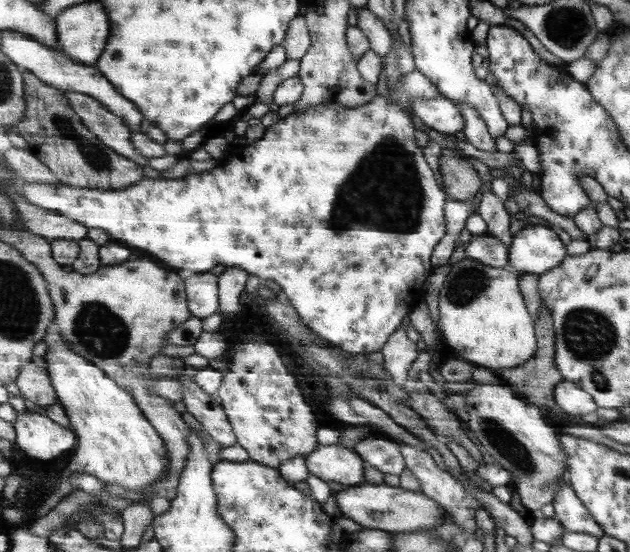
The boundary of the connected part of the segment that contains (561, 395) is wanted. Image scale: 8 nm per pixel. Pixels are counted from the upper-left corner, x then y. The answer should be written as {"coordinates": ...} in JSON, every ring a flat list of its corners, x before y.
{"coordinates":[[565,380,557,383,554,388,554,401,563,412,577,416,596,410,596,403,584,389]]}

